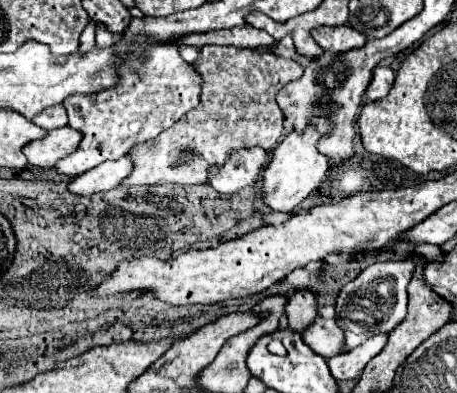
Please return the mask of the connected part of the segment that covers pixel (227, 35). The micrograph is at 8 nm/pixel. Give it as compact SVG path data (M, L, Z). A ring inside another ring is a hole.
M233 27L233 29L217 29L217 31L207 31L201 35L183 35L173 41L173 45L191 45L191 47L203 47L203 45L233 45L233 47L273 47L277 41L261 29L255 27Z

